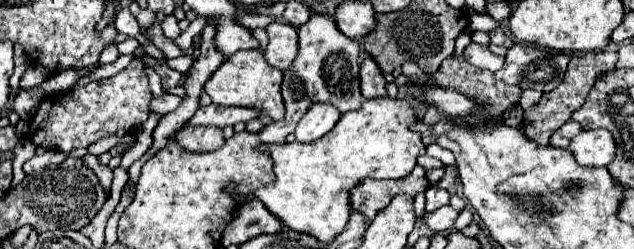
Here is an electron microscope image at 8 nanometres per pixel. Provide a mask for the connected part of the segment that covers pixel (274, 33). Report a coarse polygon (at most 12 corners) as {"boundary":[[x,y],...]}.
{"boundary":[[269,23],[267,63],[289,69],[299,51],[297,29]]}

